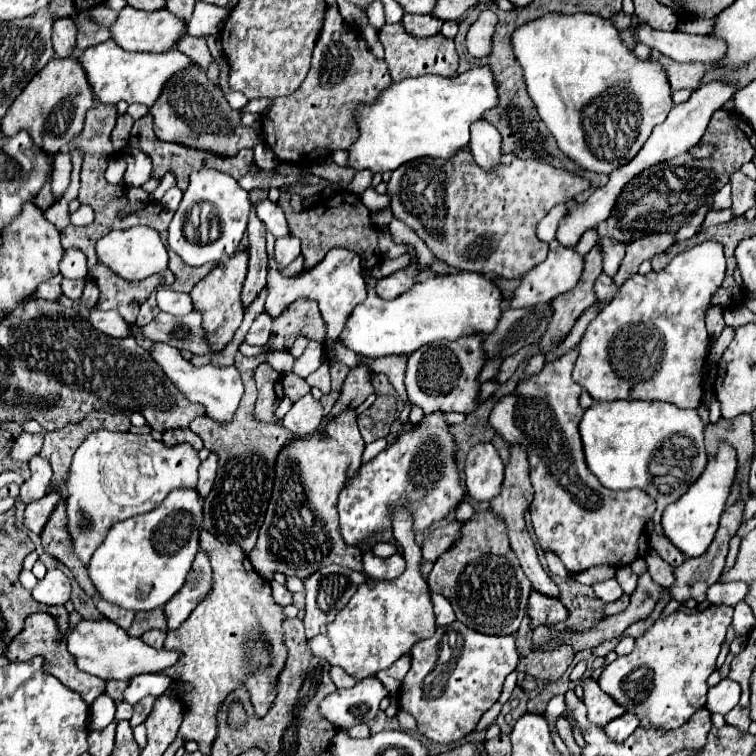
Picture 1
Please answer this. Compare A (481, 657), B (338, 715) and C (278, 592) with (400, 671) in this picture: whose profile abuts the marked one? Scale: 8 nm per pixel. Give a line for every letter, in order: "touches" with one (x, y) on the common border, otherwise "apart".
A: touches (406, 673)
B: touches (382, 683)
C: apart

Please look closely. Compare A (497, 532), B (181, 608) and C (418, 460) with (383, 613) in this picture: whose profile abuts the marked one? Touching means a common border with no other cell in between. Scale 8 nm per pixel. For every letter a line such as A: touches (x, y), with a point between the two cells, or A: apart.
A: touches (428, 585)
B: apart
C: touches (409, 523)

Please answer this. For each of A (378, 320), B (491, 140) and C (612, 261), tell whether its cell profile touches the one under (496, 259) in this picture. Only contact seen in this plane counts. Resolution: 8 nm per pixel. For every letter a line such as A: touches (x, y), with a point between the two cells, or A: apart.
A: touches (475, 271)
B: touches (479, 165)
C: apart

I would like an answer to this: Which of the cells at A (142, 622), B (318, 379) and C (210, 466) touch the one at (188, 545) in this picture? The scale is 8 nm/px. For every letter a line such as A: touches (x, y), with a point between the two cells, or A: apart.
A: touches (150, 609)
B: apart
C: touches (199, 493)

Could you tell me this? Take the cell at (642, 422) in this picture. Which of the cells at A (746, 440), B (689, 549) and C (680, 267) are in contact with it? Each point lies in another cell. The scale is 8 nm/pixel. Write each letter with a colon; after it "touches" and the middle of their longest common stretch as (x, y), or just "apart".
A: touches (704, 443)
B: touches (681, 496)
C: touches (647, 400)

